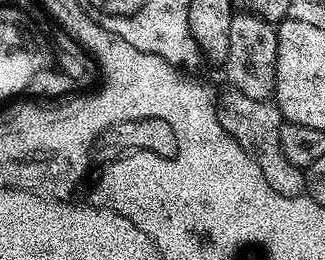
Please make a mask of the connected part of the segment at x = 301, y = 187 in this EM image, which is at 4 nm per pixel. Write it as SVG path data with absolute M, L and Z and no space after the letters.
M233 91L230 95L241 104L229 104L227 94L218 97L219 121L223 129L255 159L257 166L261 166L261 174L265 178L265 182L269 182L269 186L273 186L273 190L277 190L277 194L304 195L307 187L304 169L298 168L293 162L289 162L289 158L285 158L285 154L281 150L279 127L285 121L279 109L275 107L274 103L267 100L253 100L250 101L250 104L243 104L248 101L243 92L239 98Z

